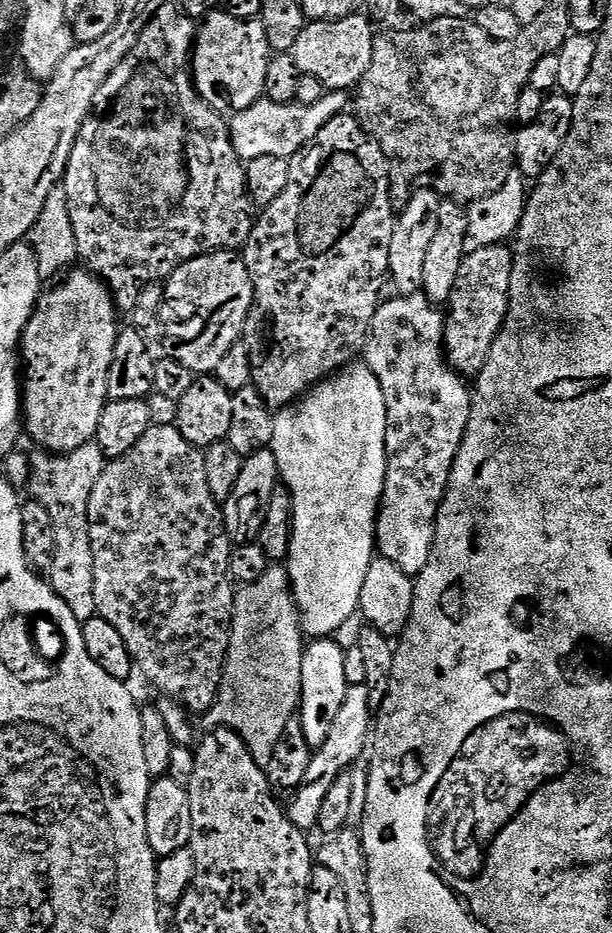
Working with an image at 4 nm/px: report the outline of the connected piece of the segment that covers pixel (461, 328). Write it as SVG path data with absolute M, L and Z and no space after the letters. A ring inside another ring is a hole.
M501 243L469 251L461 262L456 288L446 305L444 351L453 371L464 378L476 378L486 372L513 308L512 252L508 246Z

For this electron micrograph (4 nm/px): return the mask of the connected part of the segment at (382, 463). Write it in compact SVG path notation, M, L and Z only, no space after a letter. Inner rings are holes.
M349 367L341 371L335 379L329 378L319 385L315 390L308 393L295 405L294 410L280 410L275 413L272 425L274 434L270 451L278 462L280 479L283 487L288 487L292 495L291 513L291 544L286 559L288 579L292 589L292 596L296 600L296 608L300 611L300 627L304 629L304 635L308 638L332 638L337 635L336 631L351 618L359 613L360 599L362 598L363 586L366 585L366 578L374 557L378 552L378 521L374 519L373 512L380 507L384 499L386 485L389 483L388 474L388 422L390 426L390 396L380 384L379 378L371 372L368 367Z

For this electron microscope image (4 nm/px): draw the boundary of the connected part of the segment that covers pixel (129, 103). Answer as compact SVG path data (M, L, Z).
M167 2L162 5L145 29L142 30L141 36L137 40L137 44L124 57L122 62L118 62L118 66L110 74L110 78L106 78L105 84L98 90L97 97L94 98L93 104L100 104L98 112L104 112L104 118L96 124L84 124L86 126L94 126L94 144L92 144L92 164L98 178L98 186L96 186L96 200L100 202L100 206L108 206L108 214L103 221L97 216L84 216L84 212L76 212L75 218L72 220L72 229L74 230L74 238L76 239L76 255L82 261L85 260L87 271L91 272L98 280L104 281L107 289L112 294L112 302L116 305L121 313L132 312L140 304L140 299L144 296L144 288L148 288L151 284L167 281L168 277L174 274L174 270L178 270L178 266L185 264L187 260L193 260L199 256L206 256L210 252L223 252L225 250L240 250L247 244L248 239L252 237L252 225L254 223L254 205L251 196L248 195L248 174L246 171L245 161L234 150L232 145L232 135L228 132L229 121L225 119L219 112L215 112L213 108L200 97L200 91L196 89L196 85L192 78L192 49L196 46L196 33L198 24L191 16L187 16L181 8L174 2Z

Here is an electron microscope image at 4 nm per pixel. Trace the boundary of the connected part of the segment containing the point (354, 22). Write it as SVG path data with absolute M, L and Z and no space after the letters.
M357 14L338 18L337 20L314 20L305 23L304 30L300 35L295 47L291 50L291 55L295 57L297 70L310 78L318 78L324 84L325 89L332 92L347 93L348 88L355 89L360 83L360 79L370 70L370 62L377 59L376 44L378 48L378 36L372 33L373 21L367 15Z

